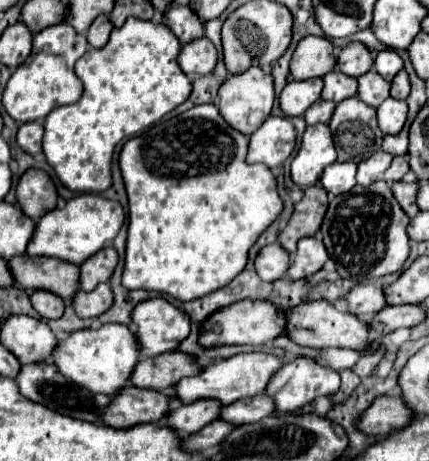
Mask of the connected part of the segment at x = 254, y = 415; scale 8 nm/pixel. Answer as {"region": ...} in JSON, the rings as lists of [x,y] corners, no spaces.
{"region":[[[256,395],[250,399],[240,399],[232,405],[224,405],[220,419],[230,421],[234,425],[242,425],[242,423],[256,423],[268,415],[272,415],[276,411],[276,405],[270,397]]]}

